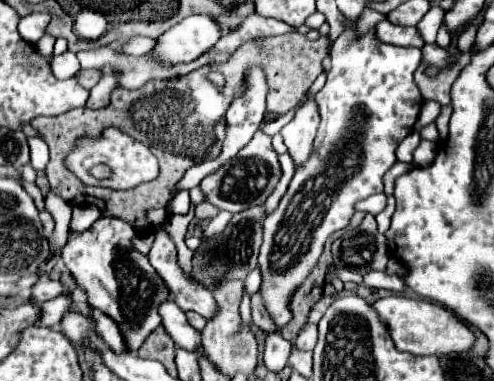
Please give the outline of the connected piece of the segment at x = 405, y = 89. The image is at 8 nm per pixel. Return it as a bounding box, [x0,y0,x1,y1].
[260,27,424,325]

